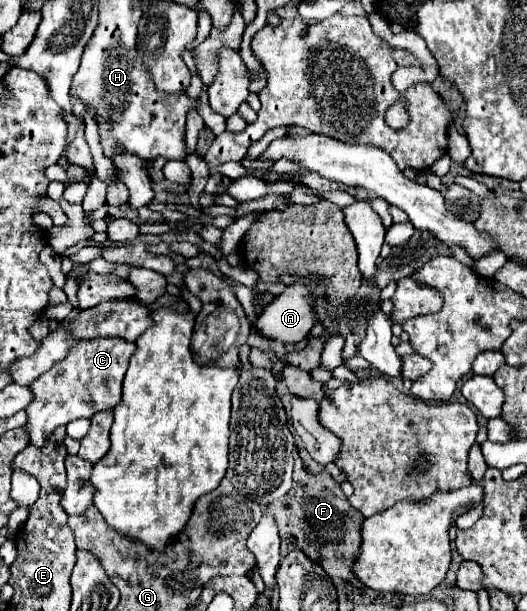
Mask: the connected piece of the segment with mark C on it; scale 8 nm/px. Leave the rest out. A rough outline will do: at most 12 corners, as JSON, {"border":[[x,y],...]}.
{"border":[[81,340],[29,385],[29,443],[113,409],[133,349]]}

